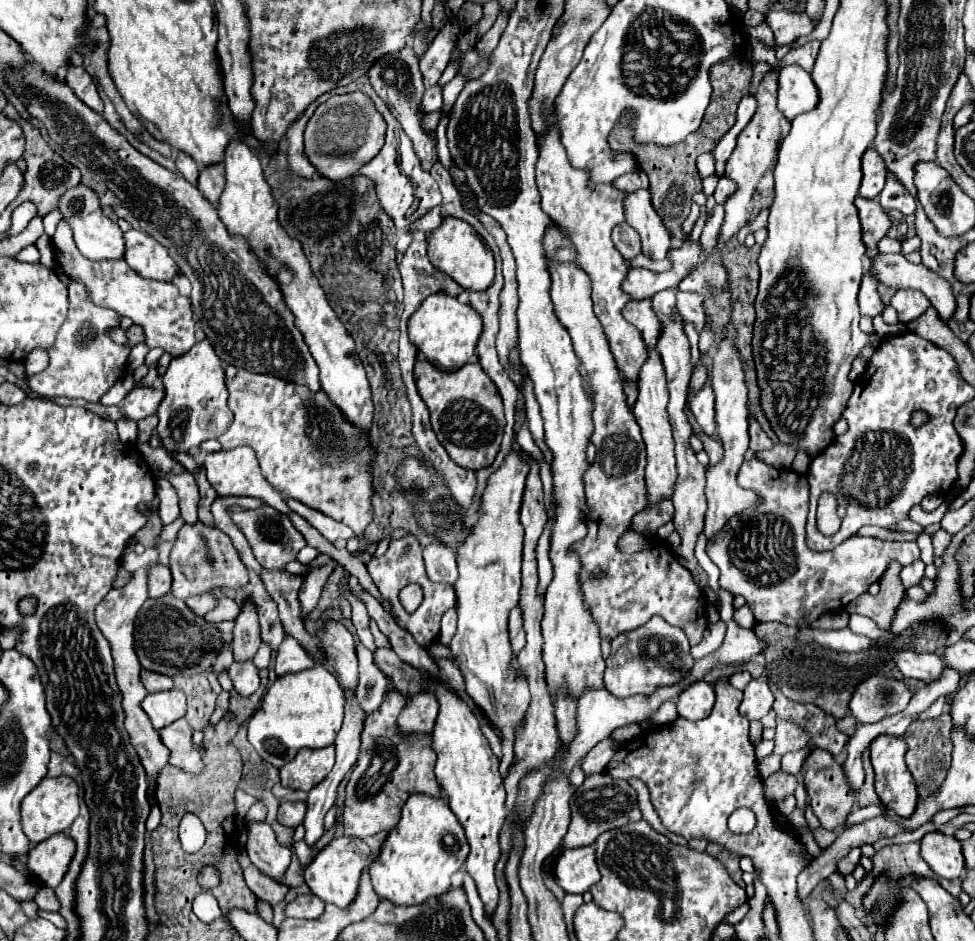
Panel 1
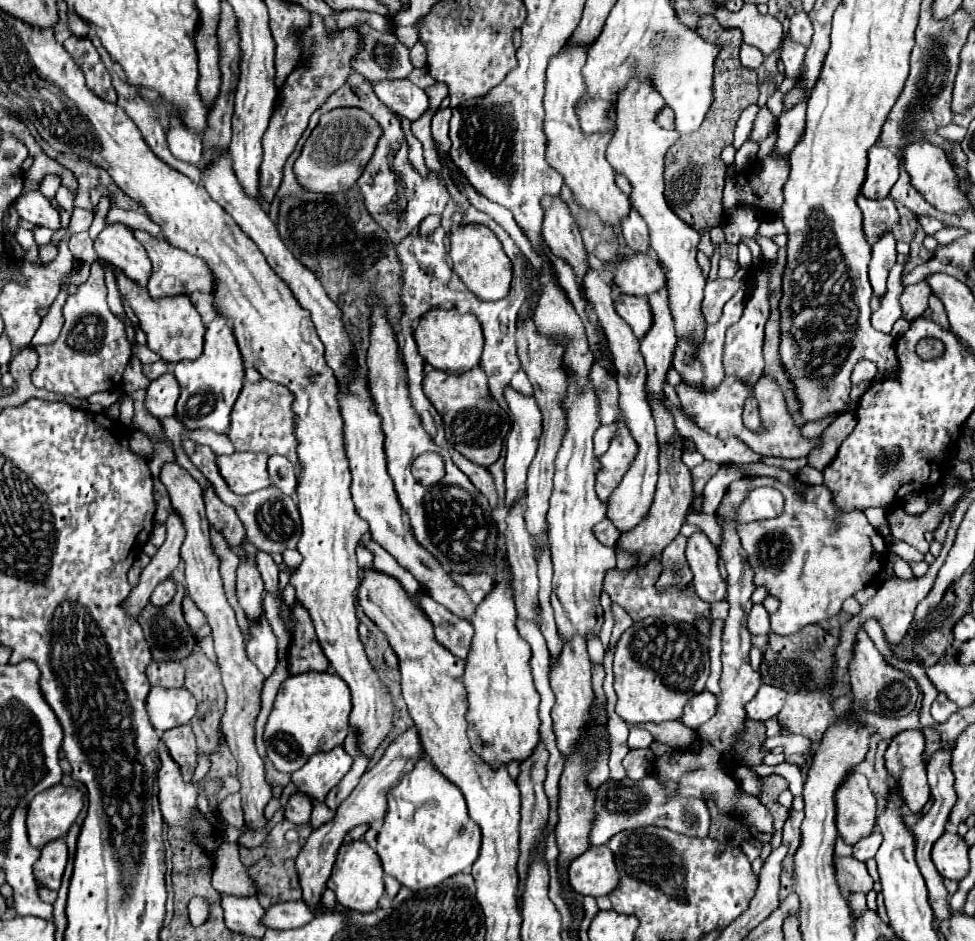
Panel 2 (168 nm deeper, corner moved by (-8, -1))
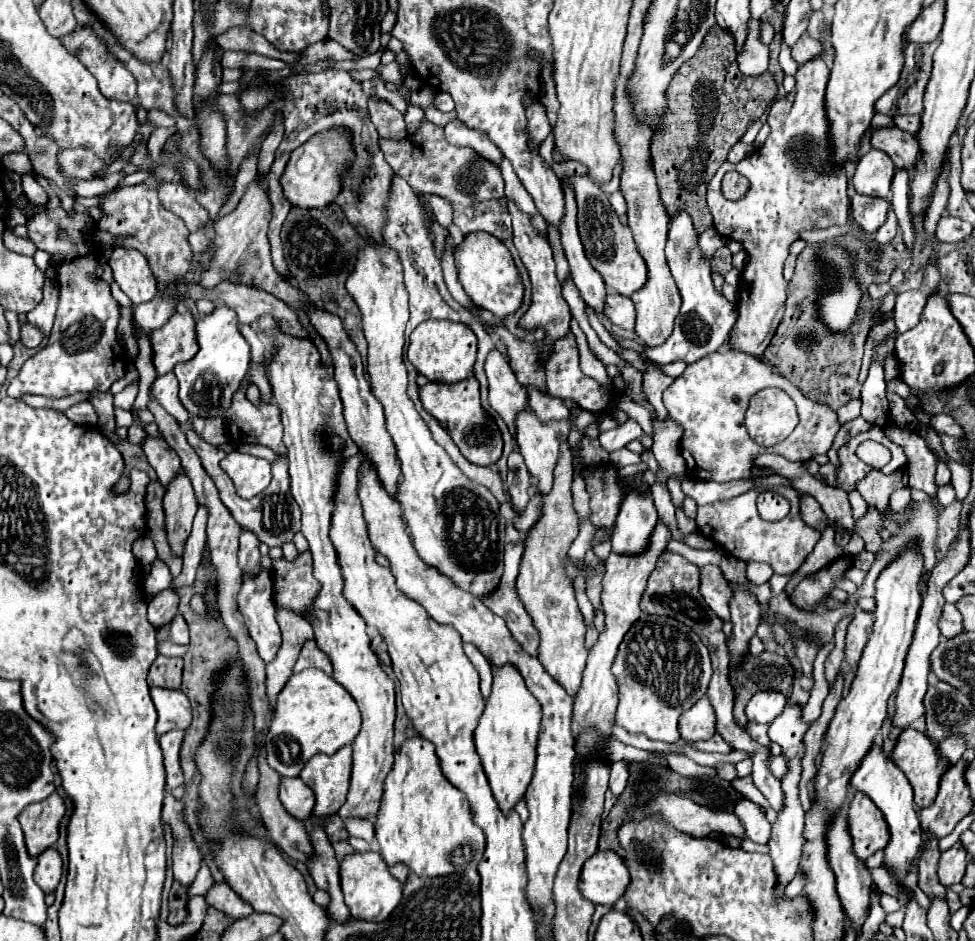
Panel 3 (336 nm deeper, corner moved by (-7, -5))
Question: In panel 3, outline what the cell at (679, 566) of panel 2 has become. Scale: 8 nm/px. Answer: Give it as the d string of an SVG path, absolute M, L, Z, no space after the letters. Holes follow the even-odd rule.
M664 551L658 559L658 565L656 569L652 571L650 579L648 579L648 585L646 585L646 591L642 595L642 611L644 613L656 613L656 615L672 615L674 619L690 625L696 635L702 639L702 643L708 647L710 651L710 659L712 659L712 667L714 667L714 675L712 675L712 681L708 685L708 699L716 711L716 717L718 717L718 725L716 725L716 731L722 735L722 739L728 741L728 745L732 745L734 749L742 749L742 751L752 751L754 753L754 769L752 769L752 779L754 779L754 785L764 793L764 797L768 799L770 807L778 813L782 811L784 807L784 791L780 787L780 781L768 771L766 767L766 759L770 755L770 749L756 743L742 727L738 727L734 723L734 717L732 717L732 707L734 707L734 701L732 701L732 685L728 681L728 649L726 649L726 635L722 633L722 619L704 603L704 599L700 599L700 591L698 591L698 567L694 563L690 563L688 559L684 559L682 555L678 553L672 553L672 551Z

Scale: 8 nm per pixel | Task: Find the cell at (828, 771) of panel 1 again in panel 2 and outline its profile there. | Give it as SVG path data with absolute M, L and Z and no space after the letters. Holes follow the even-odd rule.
M853 771L837 791L837 829L841 839L847 845L855 845L863 837L869 837L875 831L875 817L877 817L877 801L873 801L867 777Z

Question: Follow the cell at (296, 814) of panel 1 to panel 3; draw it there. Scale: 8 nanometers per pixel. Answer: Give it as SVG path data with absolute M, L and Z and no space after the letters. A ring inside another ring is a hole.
M300 777L296 779L282 779L280 783L280 801L284 809L298 821L306 821L314 809L314 795L308 785L302 783Z

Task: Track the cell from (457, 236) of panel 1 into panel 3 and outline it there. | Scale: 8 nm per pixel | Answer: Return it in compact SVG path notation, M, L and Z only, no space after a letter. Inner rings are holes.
M484 231L468 233L464 237L464 241L458 245L454 255L456 255L458 281L462 283L464 291L470 295L470 299L478 307L488 309L490 313L494 313L500 319L504 319L504 315L510 315L520 307L524 287L522 287L520 275L518 275L518 271L514 267L512 255L504 247L502 241L498 241L494 235L484 233Z

